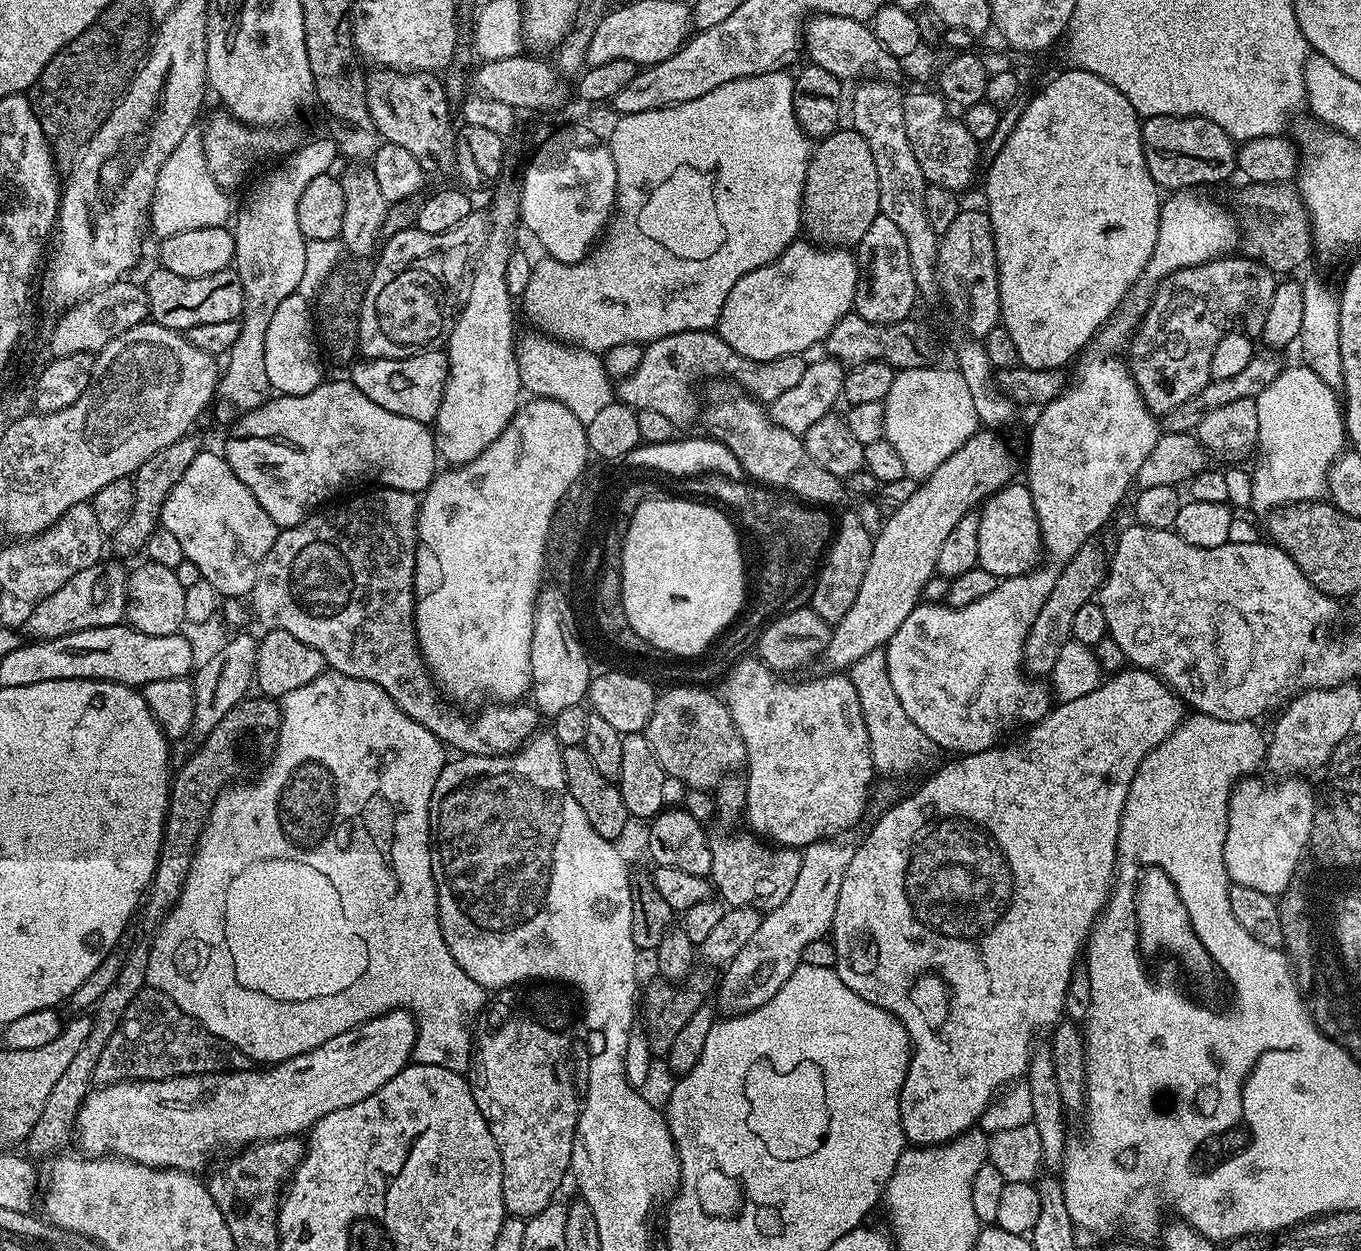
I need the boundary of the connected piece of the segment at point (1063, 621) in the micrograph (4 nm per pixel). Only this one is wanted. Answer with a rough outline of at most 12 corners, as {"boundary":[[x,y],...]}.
{"boundary":[[1098,549],[1078,550],[1026,634],[1022,668],[1051,674],[1078,610],[1104,583]]}

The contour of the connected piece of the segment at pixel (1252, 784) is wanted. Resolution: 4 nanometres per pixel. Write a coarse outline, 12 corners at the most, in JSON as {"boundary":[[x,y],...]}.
{"boundary":[[1303,779],[1232,790],[1232,884],[1287,891],[1308,846]]}

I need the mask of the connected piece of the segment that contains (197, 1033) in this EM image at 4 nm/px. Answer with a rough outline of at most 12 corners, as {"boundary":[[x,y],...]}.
{"boundary":[[165,992],[126,1006],[92,1079],[229,1071],[234,1052]]}

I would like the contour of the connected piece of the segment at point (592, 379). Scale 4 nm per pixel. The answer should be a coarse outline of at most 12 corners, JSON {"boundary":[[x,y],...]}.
{"boundary":[[532,330],[515,341],[521,389],[587,426],[613,403],[597,353]]}

